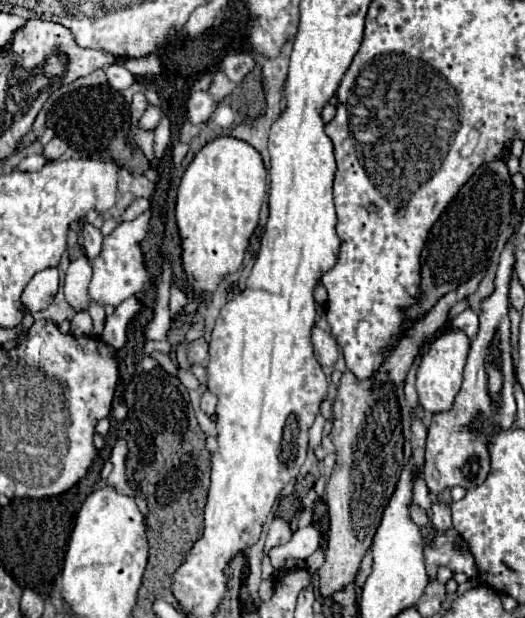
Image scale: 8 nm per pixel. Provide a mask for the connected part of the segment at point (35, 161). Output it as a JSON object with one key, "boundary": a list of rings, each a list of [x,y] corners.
{"boundary":[[[28,155],[26,159],[20,161],[18,169],[20,169],[20,171],[38,171],[38,169],[44,167],[44,163],[46,163],[44,155]]]}

